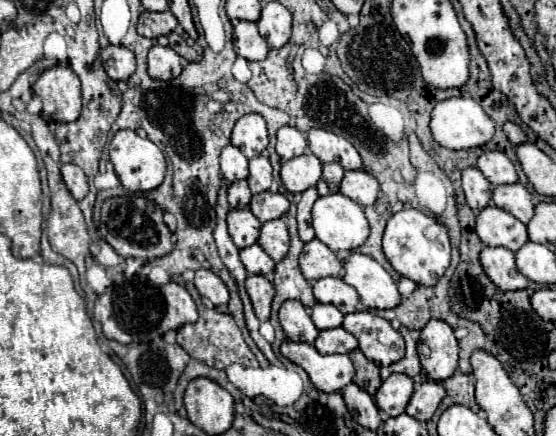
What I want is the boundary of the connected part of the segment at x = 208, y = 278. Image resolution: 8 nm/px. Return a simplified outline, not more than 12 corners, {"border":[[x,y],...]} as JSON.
{"border":[[212,270],[196,272],[196,290],[214,306],[230,300],[228,288]]}

